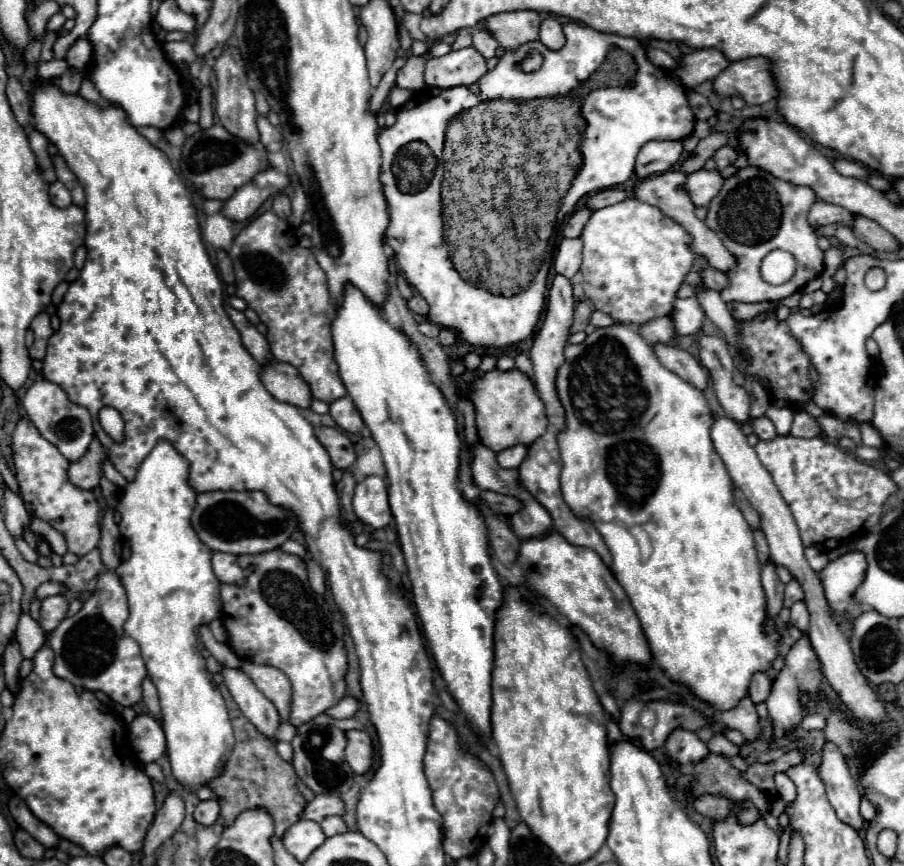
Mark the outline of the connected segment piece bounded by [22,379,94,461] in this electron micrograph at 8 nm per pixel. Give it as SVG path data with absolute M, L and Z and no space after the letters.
M48 379L36 381L32 387L28 387L28 391L22 399L22 405L26 409L26 415L32 419L32 423L42 433L42 437L48 439L50 443L54 443L68 461L76 461L86 453L86 449L94 437L92 417L90 417L88 409L72 403L60 385L48 381Z

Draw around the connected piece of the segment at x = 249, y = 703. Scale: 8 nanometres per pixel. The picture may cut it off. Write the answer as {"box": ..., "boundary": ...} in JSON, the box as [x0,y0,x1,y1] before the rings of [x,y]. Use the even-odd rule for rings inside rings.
{"box":[220,667,280,739],"boundary":[[[222,667],[220,671],[224,685],[228,687],[230,695],[234,697],[236,705],[244,715],[264,731],[270,739],[274,739],[274,731],[278,729],[280,715],[270,699],[258,691],[258,687],[252,683],[252,679],[242,671],[242,669],[232,669],[232,667]]]}

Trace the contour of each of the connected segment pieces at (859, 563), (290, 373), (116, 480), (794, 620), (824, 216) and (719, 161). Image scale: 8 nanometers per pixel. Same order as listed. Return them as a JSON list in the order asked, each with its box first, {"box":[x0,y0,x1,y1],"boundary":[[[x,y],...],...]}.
[{"box":[820,551,866,613],"boundary":[[[852,551],[836,561],[830,561],[824,567],[820,577],[826,591],[826,599],[834,611],[838,613],[846,611],[856,587],[864,577],[864,571],[866,571],[866,559],[858,551]]]},{"box":[262,359,312,409],"boundary":[[[272,359],[268,367],[262,367],[262,381],[270,395],[282,403],[306,409],[312,403],[310,387],[304,383],[296,367],[288,363],[278,363]]]},{"box":[104,461,128,489],"boundary":[[[110,461],[104,465],[104,477],[110,479],[110,481],[112,481],[116,487],[120,487],[120,489],[124,489],[124,487],[128,485],[128,481],[126,481],[126,479],[124,479],[124,477],[110,465]]]},{"box":[790,601,808,633],"boundary":[[[798,601],[790,607],[790,623],[794,627],[798,627],[802,633],[808,631],[808,609],[804,607],[802,601]]]},{"box":[808,201,852,227],"boundary":[[[816,201],[810,209],[808,215],[808,223],[812,227],[822,227],[822,225],[830,225],[830,223],[852,223],[852,213],[846,211],[844,207],[832,205],[832,203],[824,203],[824,201]]]},{"box":[714,145,738,169],"boundary":[[[726,145],[726,147],[720,147],[720,151],[716,151],[714,161],[716,161],[716,167],[718,169],[724,169],[724,167],[732,165],[736,161],[736,157],[738,157],[738,151],[734,147],[728,147]]]}]

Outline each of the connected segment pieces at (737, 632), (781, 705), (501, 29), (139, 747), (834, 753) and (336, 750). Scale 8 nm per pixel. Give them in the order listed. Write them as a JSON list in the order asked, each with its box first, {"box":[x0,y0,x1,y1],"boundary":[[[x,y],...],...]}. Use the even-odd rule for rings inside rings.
[{"box":[556,323,778,709],"boundary":[[[618,323],[618,325],[610,325],[610,327],[596,327],[580,345],[566,345],[564,349],[564,357],[566,363],[558,369],[556,375],[556,393],[558,399],[566,411],[566,425],[564,431],[558,433],[558,445],[560,445],[560,455],[564,461],[562,467],[562,493],[566,503],[572,507],[572,511],[576,511],[576,515],[584,515],[588,519],[592,519],[592,523],[608,523],[608,521],[622,521],[626,525],[642,525],[644,531],[650,535],[652,545],[654,545],[654,553],[650,555],[648,561],[644,563],[636,563],[632,569],[624,571],[624,565],[612,565],[614,577],[616,581],[624,587],[640,623],[642,629],[646,633],[646,639],[650,643],[652,649],[652,657],[654,661],[666,671],[666,675],[674,681],[680,681],[684,685],[688,685],[692,689],[692,693],[708,703],[712,703],[716,709],[728,709],[734,707],[746,693],[748,693],[748,685],[750,685],[750,677],[756,671],[768,671],[770,663],[776,657],[776,645],[778,645],[778,633],[774,623],[770,621],[764,627],[764,619],[766,619],[766,597],[760,585],[760,571],[762,565],[756,559],[756,547],[754,547],[754,535],[752,529],[748,527],[742,511],[734,505],[734,483],[720,459],[720,455],[716,453],[712,439],[710,439],[710,429],[714,423],[708,399],[704,397],[702,391],[696,391],[696,387],[692,387],[690,383],[686,383],[684,379],[680,379],[676,373],[668,371],[656,357],[652,345],[648,345],[642,335],[638,333],[638,329],[630,323]]]},{"box":[766,635,822,737],"boundary":[[[806,635],[800,638],[789,650],[786,655],[786,665],[784,669],[774,677],[772,683],[772,693],[766,699],[768,705],[768,713],[774,725],[774,737],[780,737],[786,731],[792,731],[800,719],[804,717],[804,709],[798,703],[798,693],[800,691],[808,691],[812,695],[818,695],[818,691],[822,689],[822,675],[818,671],[818,659],[810,647],[810,641]]]},{"box":[486,11,538,49],"boundary":[[[516,11],[516,15],[496,13],[486,19],[486,27],[504,49],[516,49],[526,41],[538,39],[538,11]]]},{"box":[130,713,166,763],"boundary":[[[148,713],[138,715],[130,723],[130,743],[142,763],[158,761],[166,749],[166,737],[162,725]]]},{"box":[818,743,864,829],"boundary":[[[824,743],[818,773],[826,785],[828,801],[836,809],[838,819],[848,823],[854,829],[860,829],[864,825],[864,819],[860,819],[860,813],[858,813],[862,797],[856,787],[856,781],[848,771],[844,757],[840,755],[834,743]]]},{"box":[292,727,354,795],"boundary":[[[316,727],[316,729],[310,729],[308,733],[298,733],[292,739],[292,747],[294,747],[292,767],[300,777],[300,781],[306,787],[310,787],[316,795],[348,791],[354,773],[344,761],[344,747],[346,747],[344,731],[336,727]]]}]

